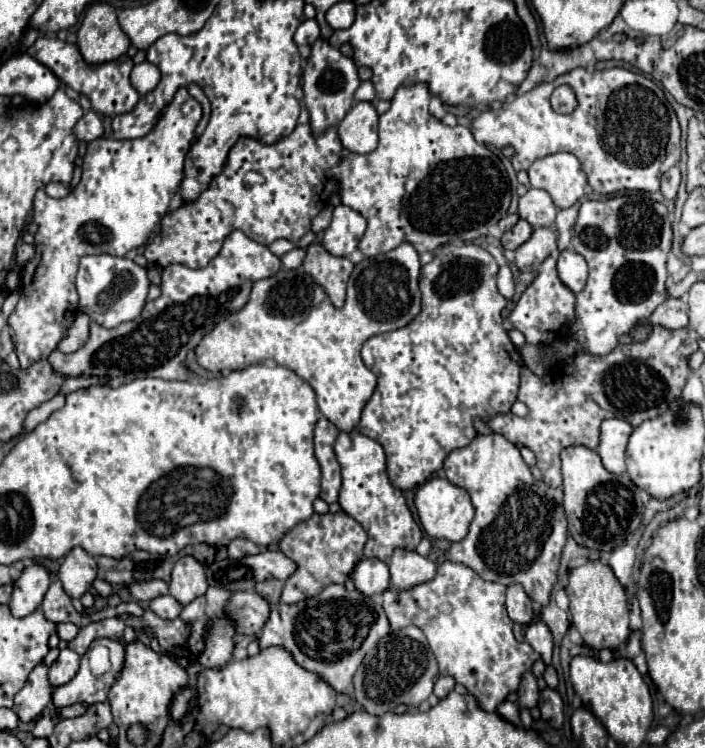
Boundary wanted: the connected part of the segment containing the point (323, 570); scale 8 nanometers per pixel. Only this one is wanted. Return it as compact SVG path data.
M345 511L325 515L315 513L309 519L295 525L279 541L279 549L297 563L295 573L285 581L281 601L297 603L303 601L305 597L313 597L313 593L319 593L327 583L345 583L353 573L355 565L359 563L359 559L363 559L365 543L367 543L365 529Z

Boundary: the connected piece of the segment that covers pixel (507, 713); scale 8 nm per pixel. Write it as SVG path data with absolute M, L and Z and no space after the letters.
M505 701L505 703L501 703L501 705L497 707L497 711L501 713L501 717L505 717L507 721L513 721L517 727L521 725L521 719L519 719L519 707L517 707L515 703Z

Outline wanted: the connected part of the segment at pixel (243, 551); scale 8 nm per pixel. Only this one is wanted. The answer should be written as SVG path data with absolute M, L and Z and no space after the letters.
M233 539L227 545L227 549L229 549L229 557L233 557L233 559L245 557L245 555L253 555L253 553L261 551L261 547L255 545L253 541L249 541L249 539Z

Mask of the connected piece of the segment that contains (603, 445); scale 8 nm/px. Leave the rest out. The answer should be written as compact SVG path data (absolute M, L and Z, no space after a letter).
M605 419L601 423L601 441L597 453L611 473L625 473L625 447L633 425L623 419Z

